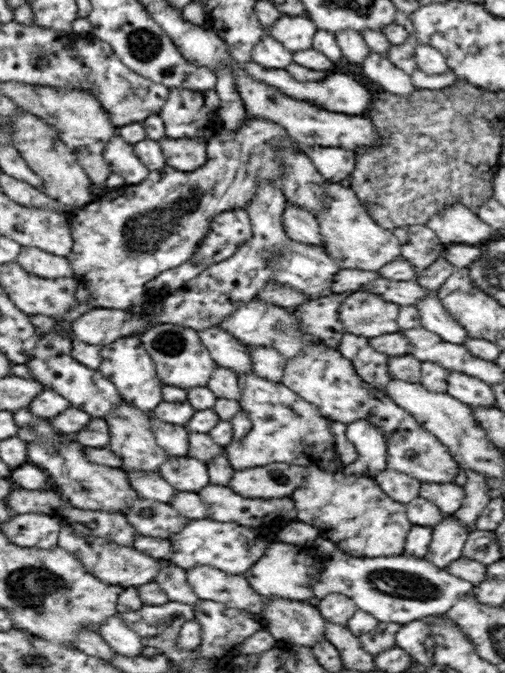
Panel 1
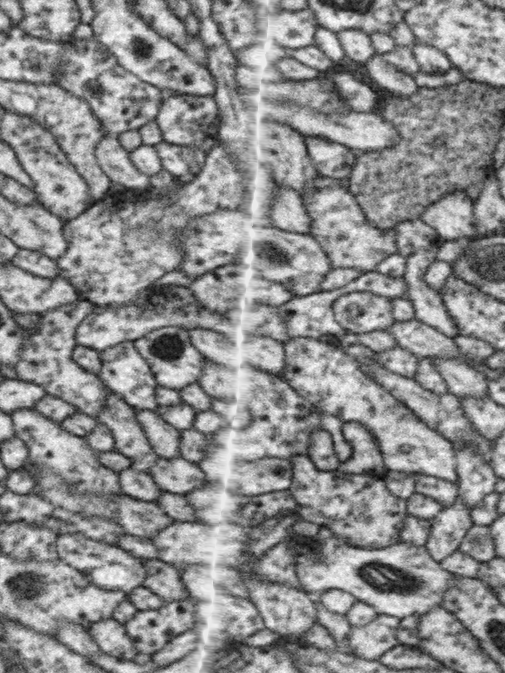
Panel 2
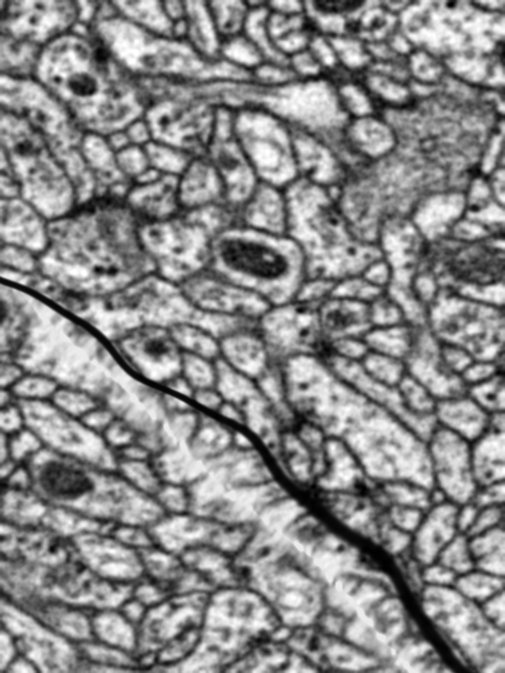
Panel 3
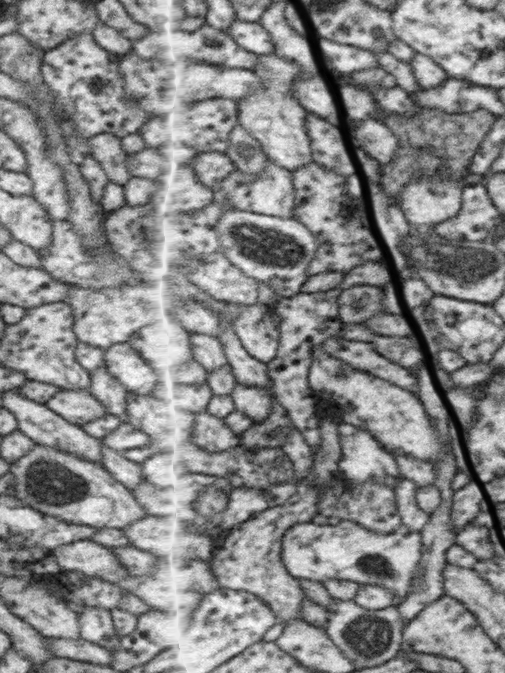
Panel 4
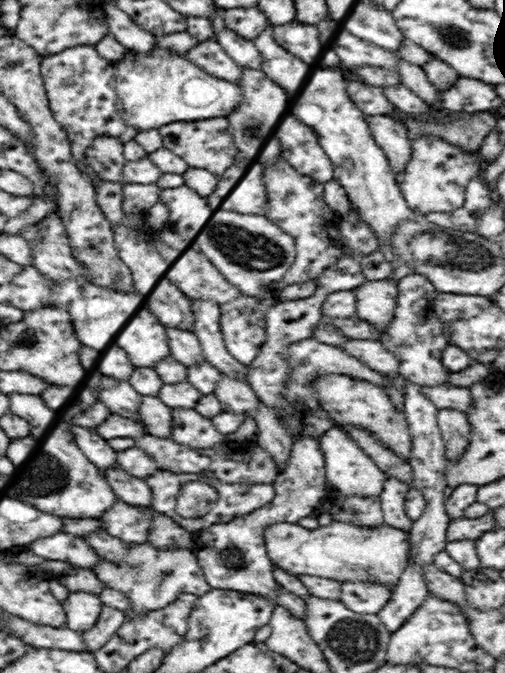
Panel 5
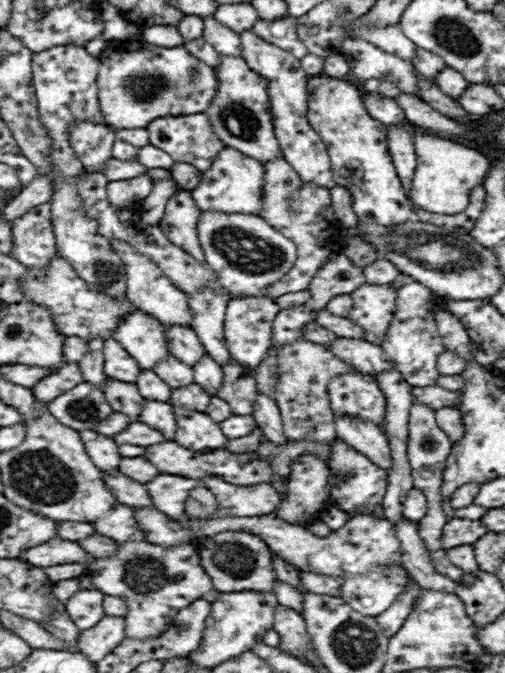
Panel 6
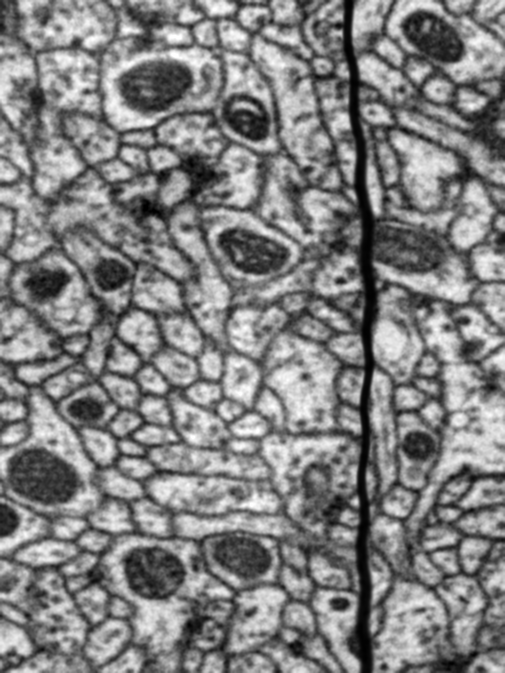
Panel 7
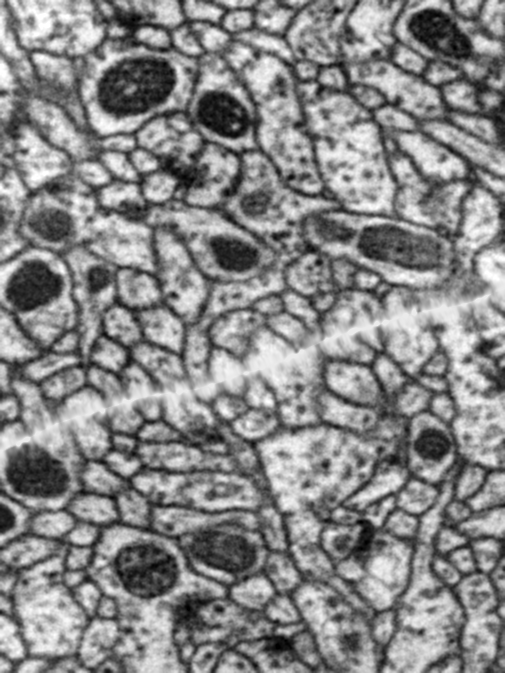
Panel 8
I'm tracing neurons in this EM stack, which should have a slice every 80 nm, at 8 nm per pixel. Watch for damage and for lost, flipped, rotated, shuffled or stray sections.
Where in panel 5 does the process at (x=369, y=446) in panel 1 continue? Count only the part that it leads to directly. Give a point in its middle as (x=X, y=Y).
(x=350, y=471)

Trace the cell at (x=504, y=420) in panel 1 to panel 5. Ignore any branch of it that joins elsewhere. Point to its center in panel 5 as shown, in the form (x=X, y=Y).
(x=447, y=396)

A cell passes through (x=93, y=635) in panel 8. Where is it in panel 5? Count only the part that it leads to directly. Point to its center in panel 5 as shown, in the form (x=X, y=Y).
(x=110, y=619)

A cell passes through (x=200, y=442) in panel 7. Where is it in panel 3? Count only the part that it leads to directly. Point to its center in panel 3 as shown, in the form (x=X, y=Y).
(x=211, y=439)

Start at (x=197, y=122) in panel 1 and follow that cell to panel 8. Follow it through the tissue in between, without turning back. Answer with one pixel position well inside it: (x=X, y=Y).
(x=170, y=137)

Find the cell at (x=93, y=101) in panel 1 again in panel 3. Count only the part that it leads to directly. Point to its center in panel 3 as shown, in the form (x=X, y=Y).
(x=24, y=96)

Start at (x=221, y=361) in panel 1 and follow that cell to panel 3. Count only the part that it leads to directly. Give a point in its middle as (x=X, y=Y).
(x=191, y=339)

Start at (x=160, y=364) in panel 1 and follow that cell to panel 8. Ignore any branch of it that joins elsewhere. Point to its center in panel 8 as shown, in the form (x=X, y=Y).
(x=119, y=323)

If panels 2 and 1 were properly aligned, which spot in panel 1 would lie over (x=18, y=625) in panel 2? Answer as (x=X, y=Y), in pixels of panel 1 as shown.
(x=18, y=621)

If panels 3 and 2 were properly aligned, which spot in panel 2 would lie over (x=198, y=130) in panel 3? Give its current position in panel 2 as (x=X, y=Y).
(x=207, y=133)

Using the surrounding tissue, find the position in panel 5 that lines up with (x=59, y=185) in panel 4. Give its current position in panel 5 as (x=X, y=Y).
(x=63, y=188)

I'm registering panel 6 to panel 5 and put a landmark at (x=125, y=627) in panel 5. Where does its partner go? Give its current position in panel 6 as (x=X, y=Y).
(x=132, y=632)

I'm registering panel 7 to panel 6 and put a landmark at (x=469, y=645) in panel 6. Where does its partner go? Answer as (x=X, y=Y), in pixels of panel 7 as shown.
(x=453, y=646)

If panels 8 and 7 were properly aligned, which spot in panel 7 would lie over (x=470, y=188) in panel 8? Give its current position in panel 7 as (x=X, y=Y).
(x=457, y=187)

